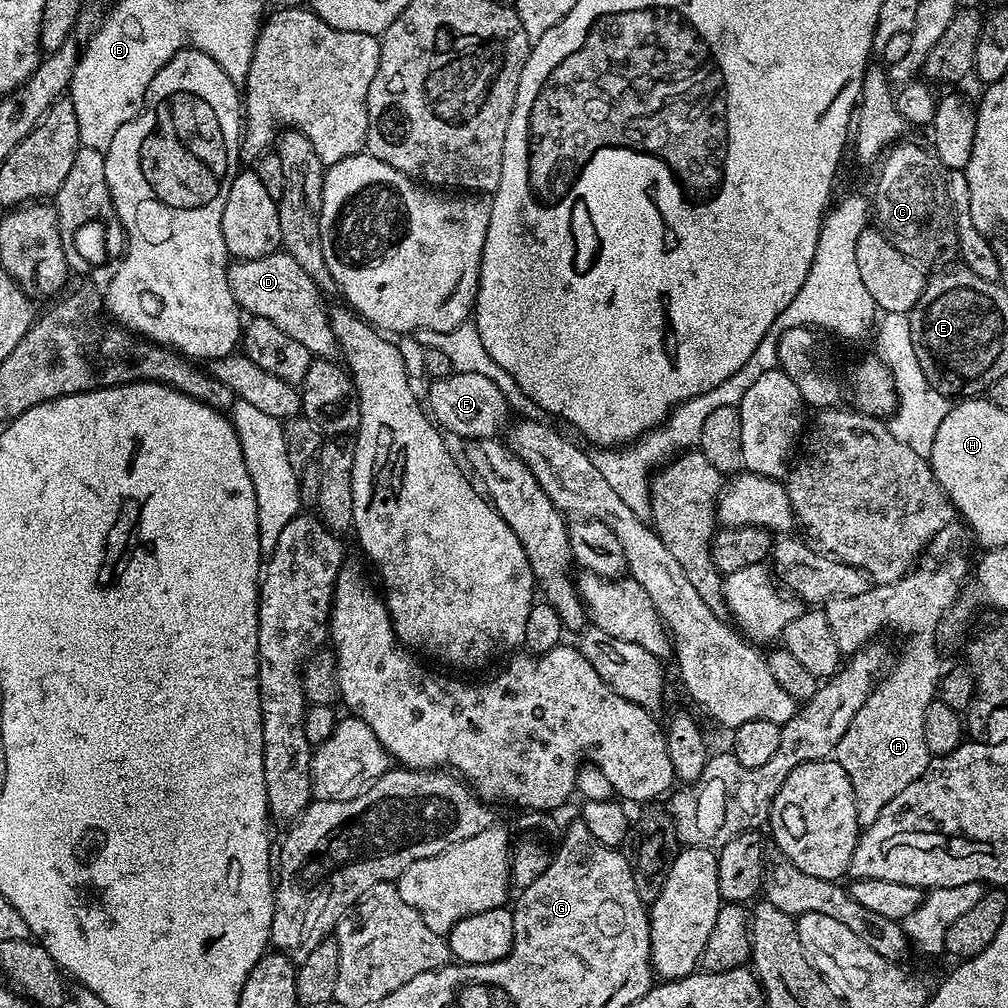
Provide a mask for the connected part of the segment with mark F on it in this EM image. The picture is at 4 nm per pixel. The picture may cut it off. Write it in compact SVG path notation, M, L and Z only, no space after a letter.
M453 371L450 376L435 377L431 383L428 388L426 408L431 419L445 433L453 432L454 435L461 436L461 441L464 442L481 440L495 437L499 433L496 431L500 427L503 429L509 423L510 409L506 398L502 390L498 390L498 386L490 382L490 378L485 378L482 374Z

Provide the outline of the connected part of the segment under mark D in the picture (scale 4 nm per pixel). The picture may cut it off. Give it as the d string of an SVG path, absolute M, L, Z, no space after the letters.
M277 250L262 258L253 260L236 260L228 265L228 285L230 294L234 294L236 305L249 317L266 318L266 322L274 322L278 330L290 334L297 342L302 342L313 357L332 358L337 355L338 345L334 338L334 330L329 309L324 309L325 297L319 288L290 258L290 254Z

